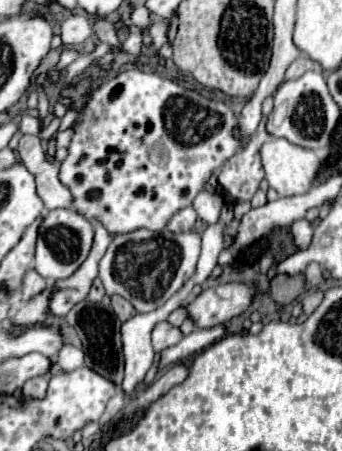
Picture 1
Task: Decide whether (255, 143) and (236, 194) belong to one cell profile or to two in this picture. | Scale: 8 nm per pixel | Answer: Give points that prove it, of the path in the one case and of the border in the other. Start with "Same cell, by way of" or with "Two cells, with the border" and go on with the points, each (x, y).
Same cell, by way of (235, 192)

